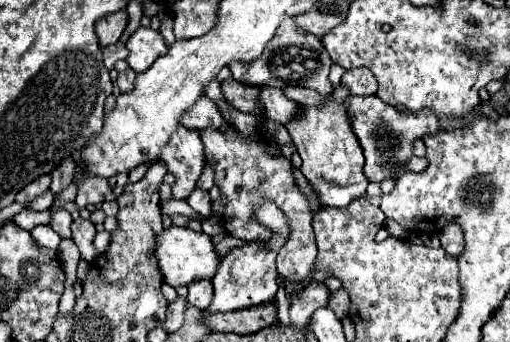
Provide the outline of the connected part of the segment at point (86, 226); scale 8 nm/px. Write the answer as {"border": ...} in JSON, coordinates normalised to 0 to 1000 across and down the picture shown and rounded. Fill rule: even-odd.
{"border":[[[147,640],[143,646],[143,658],[139,658],[139,675],[143,675],[143,705],[147,705],[147,716],[155,722],[155,734],[159,734],[159,751],[167,757],[167,763],[182,763],[182,757],[190,757],[194,751],[194,734],[182,722],[182,699],[186,699],[186,681],[190,681],[190,670],[186,670],[186,658],[175,646],[175,640]]]}

